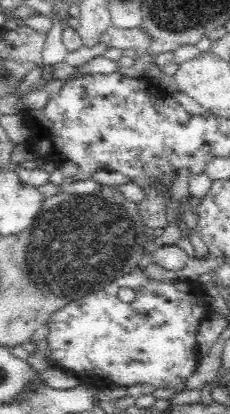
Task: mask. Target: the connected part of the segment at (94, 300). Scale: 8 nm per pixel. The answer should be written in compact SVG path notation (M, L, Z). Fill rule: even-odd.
M137 266L104 289L57 310L48 321L50 332L45 342L51 360L83 382L127 388L150 385L180 393L187 389L188 377L199 366L196 333L208 309L204 296L196 293L190 282L150 279L144 268ZM122 287L134 291L134 301L127 303L118 298L117 291Z

